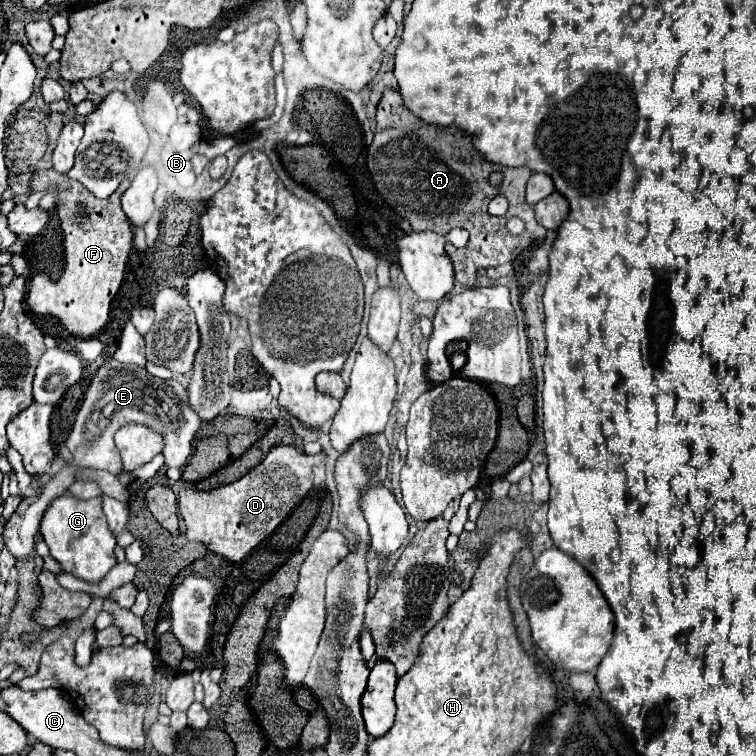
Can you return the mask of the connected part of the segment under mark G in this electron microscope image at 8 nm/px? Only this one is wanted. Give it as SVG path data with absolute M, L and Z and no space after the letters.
M68 494L56 498L42 516L40 534L50 548L50 556L60 562L62 570L74 574L88 584L98 584L116 566L116 536L108 528L98 498L74 500Z

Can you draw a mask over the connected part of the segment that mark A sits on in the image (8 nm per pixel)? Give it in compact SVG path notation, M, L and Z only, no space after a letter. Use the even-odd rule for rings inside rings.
M398 90L384 92L378 104L376 122L376 136L368 148L368 170L386 204L398 216L406 218L414 232L432 230L442 236L446 236L452 228L466 228L470 232L466 248L458 250L450 242L446 244L446 252L454 262L456 282L466 288L474 288L480 268L512 262L514 256L526 250L534 240L546 236L546 228L534 220L534 210L524 200L524 188L532 174L530 168L508 168L486 162L482 154L474 150L470 136L464 130L426 124L404 106ZM494 170L504 174L504 182L498 190L488 184L488 176ZM496 194L506 196L510 202L506 216L492 216L488 212L488 204ZM512 216L526 222L524 234L514 236L506 230L506 220Z

